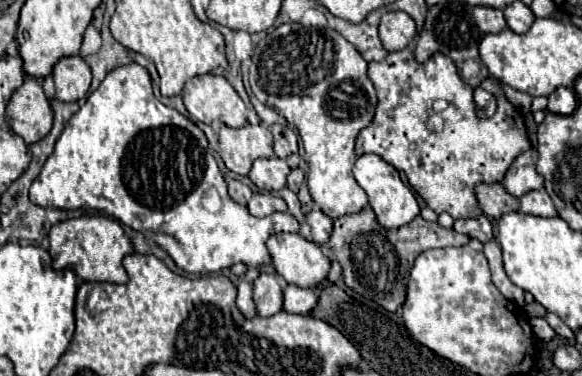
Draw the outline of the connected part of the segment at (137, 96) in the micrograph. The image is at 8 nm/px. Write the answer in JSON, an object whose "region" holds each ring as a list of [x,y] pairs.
{"region":[[[131,62],[127,66],[121,66],[121,68],[115,68],[113,72],[109,72],[109,76],[101,82],[101,86],[89,94],[89,98],[85,100],[85,104],[71,116],[71,120],[67,122],[65,130],[61,132],[61,136],[57,138],[57,144],[55,144],[55,150],[53,154],[47,158],[47,162],[43,164],[39,176],[33,180],[31,184],[31,190],[29,190],[29,198],[33,200],[33,204],[37,206],[55,206],[55,208],[81,208],[81,206],[89,206],[93,210],[101,210],[105,212],[107,216],[119,220],[121,224],[145,234],[147,238],[151,238],[157,246],[161,246],[171,258],[173,262],[177,264],[177,268],[185,270],[185,272],[195,272],[195,274],[211,274],[211,272],[219,272],[223,268],[229,268],[233,266],[235,262],[243,262],[247,266],[263,266],[267,264],[267,252],[265,252],[265,240],[273,233],[297,233],[299,232],[299,222],[288,212],[275,212],[265,218],[255,218],[251,216],[251,212],[237,204],[235,200],[229,198],[227,194],[227,184],[223,180],[223,174],[219,172],[217,168],[217,162],[213,158],[213,152],[207,144],[207,138],[203,134],[203,130],[193,124],[189,118],[185,118],[183,114],[179,114],[177,110],[161,104],[155,96],[153,96],[153,90],[151,90],[151,78],[149,78],[149,72]]]}

